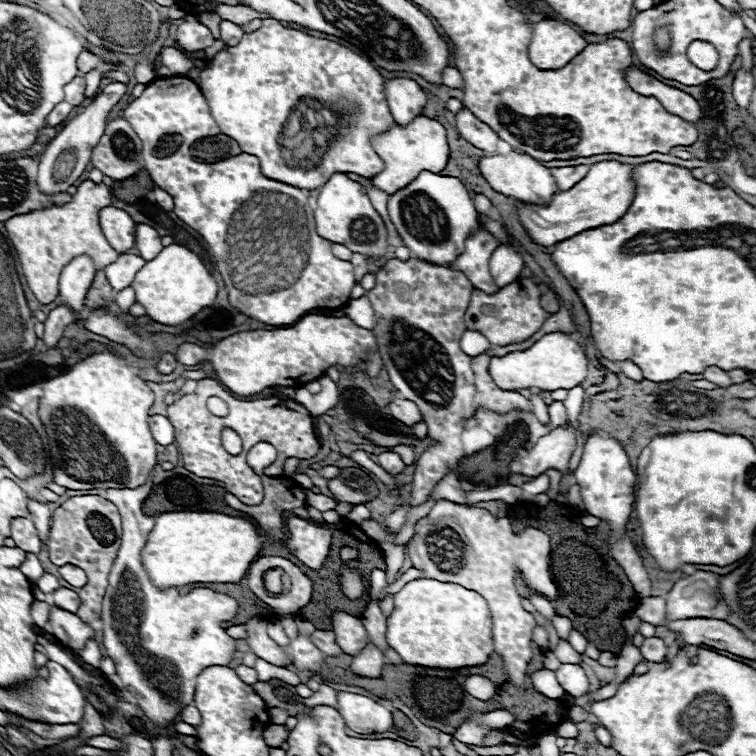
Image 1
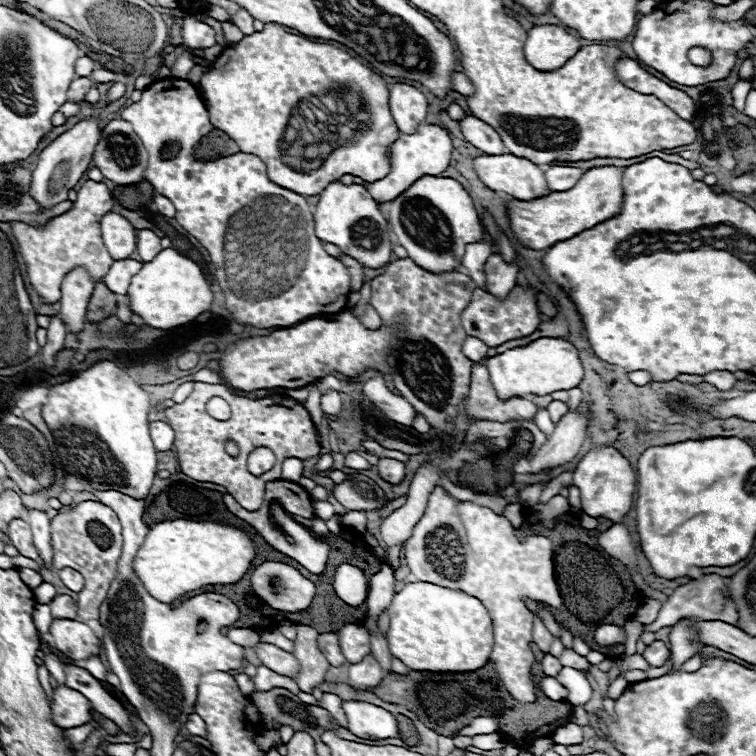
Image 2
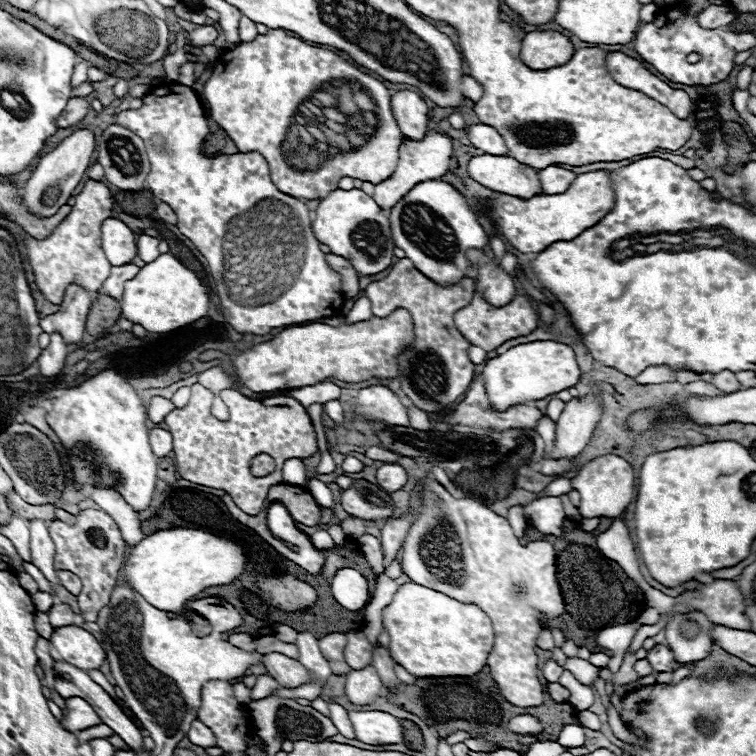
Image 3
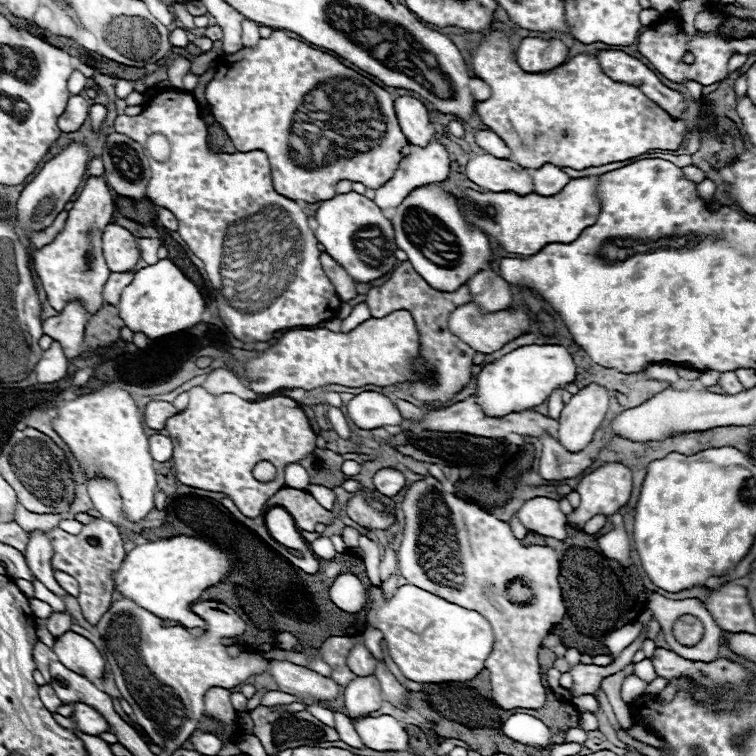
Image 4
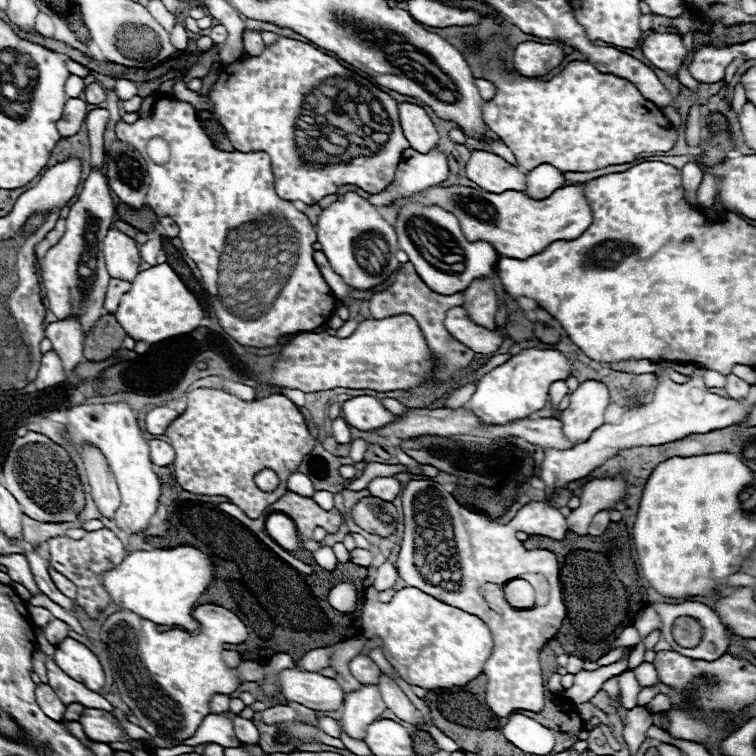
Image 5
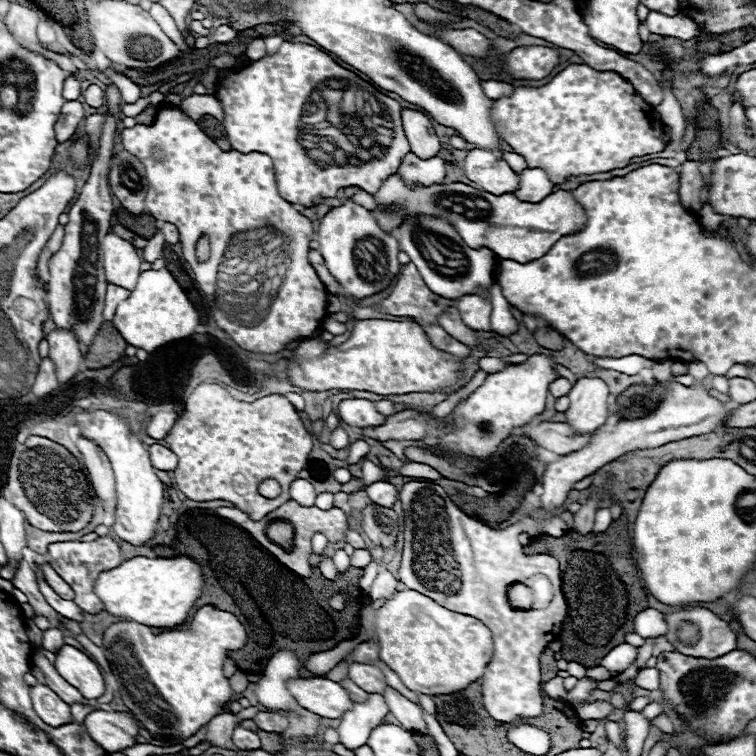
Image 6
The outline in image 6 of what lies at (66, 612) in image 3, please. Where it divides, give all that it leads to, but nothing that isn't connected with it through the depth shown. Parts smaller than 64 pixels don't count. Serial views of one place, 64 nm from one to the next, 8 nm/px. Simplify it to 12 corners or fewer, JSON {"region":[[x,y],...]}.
{"region":[[60,628],[44,630],[42,644],[46,650],[58,652],[64,644]]}

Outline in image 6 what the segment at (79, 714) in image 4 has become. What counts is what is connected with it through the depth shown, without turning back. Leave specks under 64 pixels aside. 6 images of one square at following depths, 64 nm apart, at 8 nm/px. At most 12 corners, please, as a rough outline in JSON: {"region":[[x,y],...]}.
{"region":[[94,710],[84,718],[108,752],[136,744],[140,724],[126,712]]}

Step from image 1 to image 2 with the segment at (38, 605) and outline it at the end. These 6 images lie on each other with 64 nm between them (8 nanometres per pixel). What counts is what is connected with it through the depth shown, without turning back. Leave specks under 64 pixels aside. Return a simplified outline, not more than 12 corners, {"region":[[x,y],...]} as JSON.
{"region":[[36,602],[34,624],[46,634],[52,622],[50,606]]}

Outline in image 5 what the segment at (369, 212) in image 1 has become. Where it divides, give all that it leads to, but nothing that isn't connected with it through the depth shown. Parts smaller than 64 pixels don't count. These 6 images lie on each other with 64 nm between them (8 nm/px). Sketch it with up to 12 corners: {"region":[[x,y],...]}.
{"region":[[346,192],[320,212],[316,236],[352,288],[400,268],[394,228]]}

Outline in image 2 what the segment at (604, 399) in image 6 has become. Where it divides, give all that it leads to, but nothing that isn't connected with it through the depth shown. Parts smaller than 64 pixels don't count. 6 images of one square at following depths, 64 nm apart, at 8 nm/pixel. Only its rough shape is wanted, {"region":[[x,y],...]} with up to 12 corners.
{"region":[[570,410],[528,458],[530,472],[560,468],[578,454],[586,418]]}

